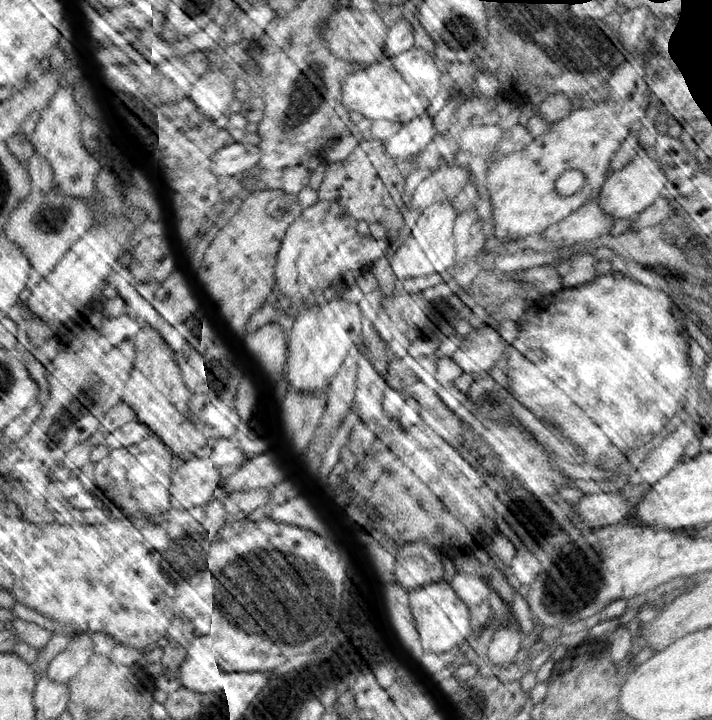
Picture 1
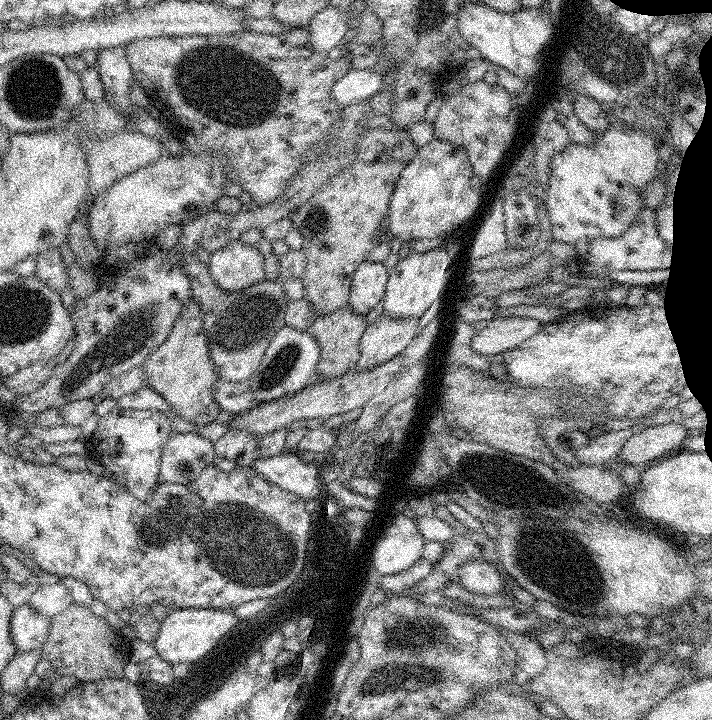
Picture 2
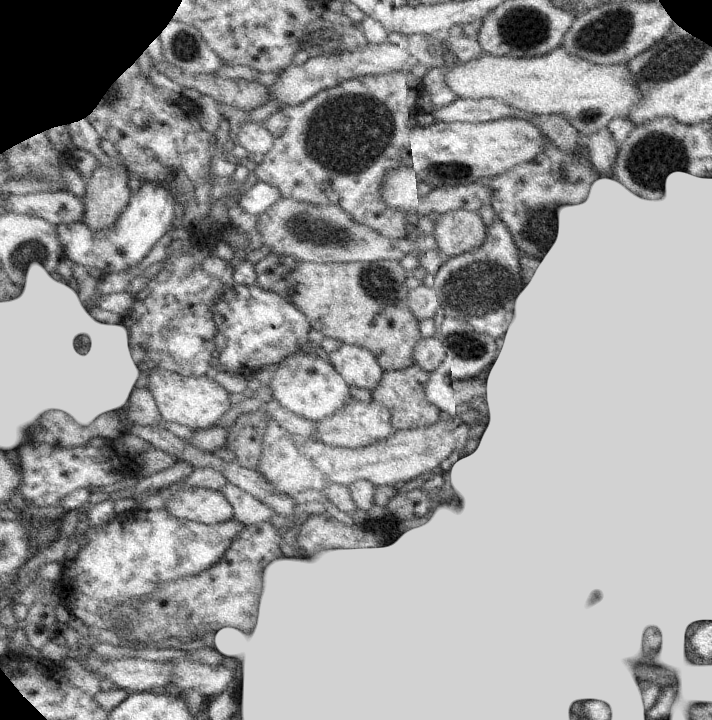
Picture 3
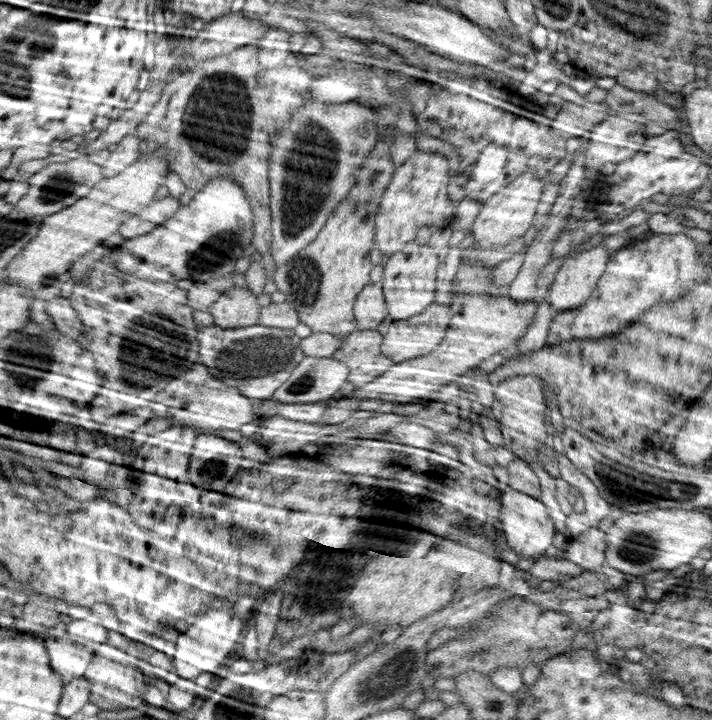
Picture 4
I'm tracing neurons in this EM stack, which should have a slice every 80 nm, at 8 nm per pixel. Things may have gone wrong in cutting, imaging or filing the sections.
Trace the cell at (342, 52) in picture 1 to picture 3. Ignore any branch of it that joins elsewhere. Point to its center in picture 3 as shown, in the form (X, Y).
(107, 194)

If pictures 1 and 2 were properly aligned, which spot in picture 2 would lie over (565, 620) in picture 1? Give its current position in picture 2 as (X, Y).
(570, 605)

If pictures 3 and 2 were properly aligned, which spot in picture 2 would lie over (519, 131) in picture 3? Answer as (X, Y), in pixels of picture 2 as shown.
(116, 203)

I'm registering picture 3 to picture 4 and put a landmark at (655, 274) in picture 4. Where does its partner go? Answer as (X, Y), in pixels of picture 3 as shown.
(141, 556)

